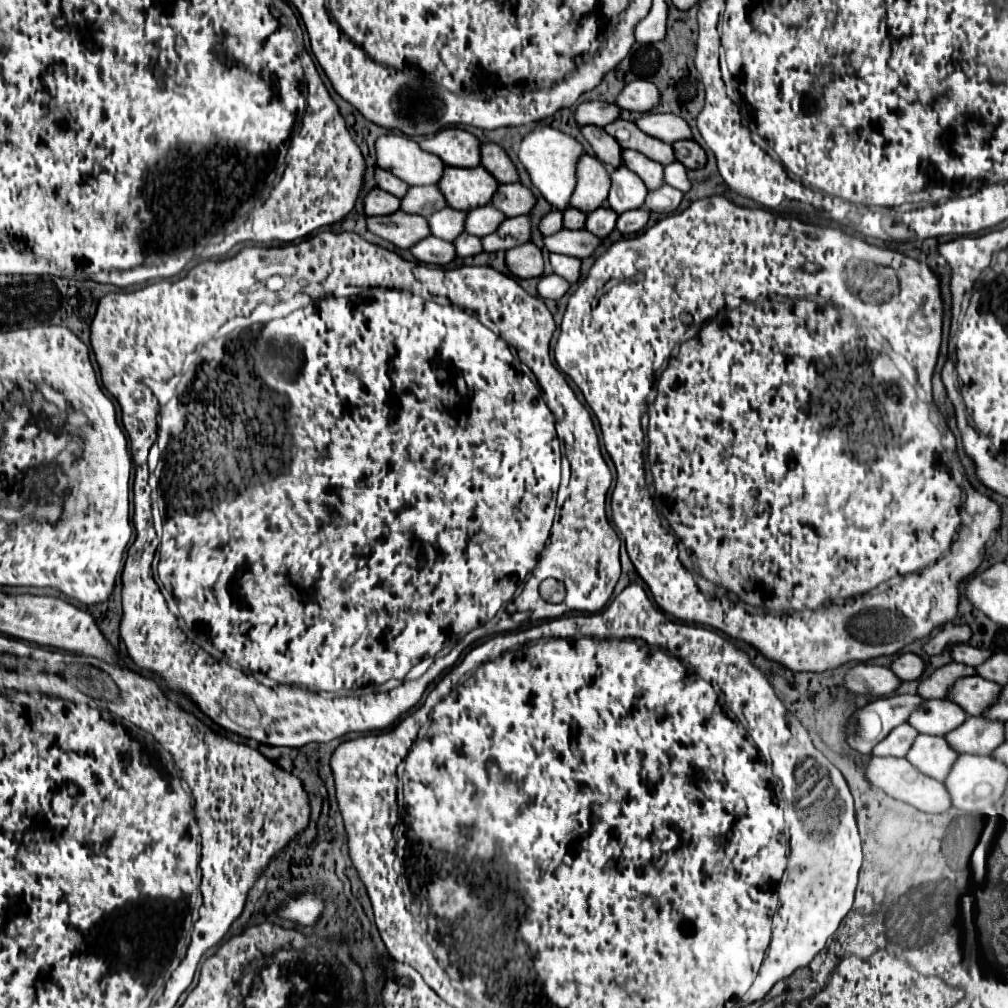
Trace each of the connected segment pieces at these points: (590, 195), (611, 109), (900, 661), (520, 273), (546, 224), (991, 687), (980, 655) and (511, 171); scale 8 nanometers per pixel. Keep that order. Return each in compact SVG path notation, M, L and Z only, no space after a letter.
M583 155L577 165L577 187L571 197L571 207L591 213L599 209L609 195L611 175L597 157Z
M587 101L577 107L575 119L579 125L597 125L605 127L611 121L619 119L621 109L615 103L603 103L603 101Z
M903 653L893 661L891 669L893 669L893 673L897 673L897 677L901 681L915 681L923 675L925 661L915 653Z
M525 243L525 245L509 249L507 251L507 267L513 275L517 275L521 279L541 277L543 269L545 269L541 249L535 247L533 243Z
M551 211L549 215L543 217L539 229L541 229L541 233L543 233L545 237L561 231L561 229L563 229L563 213L561 213L561 211Z
M975 675L959 679L949 699L961 705L967 711L967 715L983 715L985 709L989 709L997 701L1001 689L1001 685Z
M967 643L953 645L953 649L951 649L951 657L953 657L953 661L957 661L957 663L965 663L965 665L971 665L971 667L979 667L979 665L985 663L991 655L993 655L993 651L977 649L977 647L971 647L971 645L967 645Z
M483 143L481 145L481 165L501 183L517 183L519 173L505 149L497 143Z

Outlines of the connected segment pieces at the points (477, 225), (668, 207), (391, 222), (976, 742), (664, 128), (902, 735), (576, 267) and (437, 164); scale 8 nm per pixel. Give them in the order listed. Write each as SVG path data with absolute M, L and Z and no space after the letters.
M485 205L485 207L477 207L471 209L465 221L465 231L477 237L485 237L489 233L493 233L507 217L495 209L493 205Z
M663 185L661 189L649 191L649 195L645 199L645 207L655 213L673 213L679 207L681 199L683 199L681 191L669 187L669 185Z
M395 211L393 215L383 217L367 217L367 229L401 249L409 249L423 237L431 235L425 217L411 215L405 211Z
M967 717L967 721L945 735L959 755L991 755L1005 741L1005 721L987 717Z
M645 113L641 119L635 121L637 127L655 137L655 139L661 139L669 145L673 145L675 141L683 141L683 139L693 139L693 133L691 133L691 127L687 125L687 121L679 115L671 115L671 113L665 113L665 115L659 115L659 113Z
M903 723L899 727L895 727L881 743L877 743L877 747L873 747L873 755L905 757L917 735L919 735L919 731L915 727L911 727L909 723Z
M551 253L551 265L553 265L553 271L563 279L567 279L569 283L577 283L581 277L581 259Z
M387 133L377 139L377 165L401 177L409 185L431 185L439 183L445 163L437 155L427 153L413 139Z

